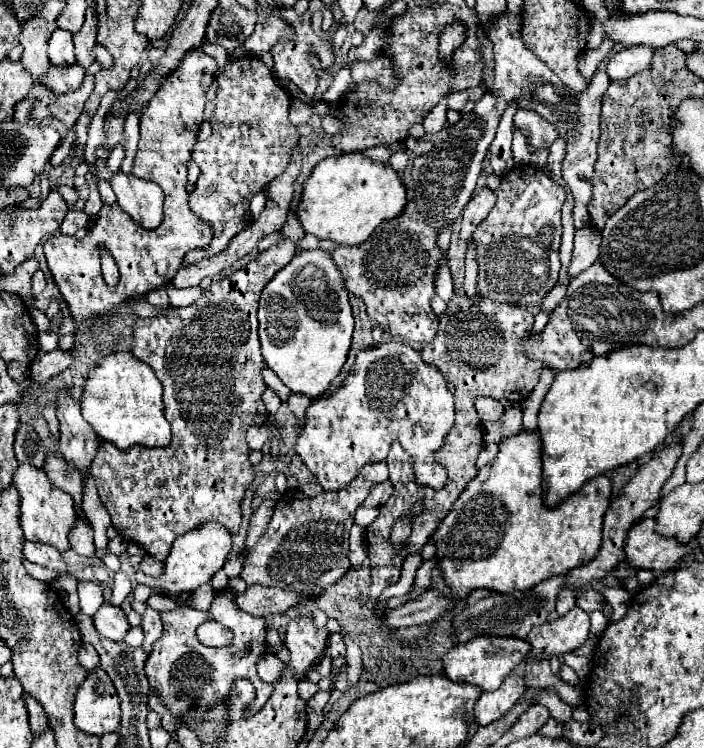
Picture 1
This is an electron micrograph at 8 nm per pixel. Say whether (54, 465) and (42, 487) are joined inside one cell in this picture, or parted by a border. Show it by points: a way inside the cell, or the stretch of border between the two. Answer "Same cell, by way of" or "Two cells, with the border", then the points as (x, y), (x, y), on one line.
Two cells, with the border (43, 468), (45, 474), (48, 475), (50, 481), (56, 487), (72, 495), (78, 517)

